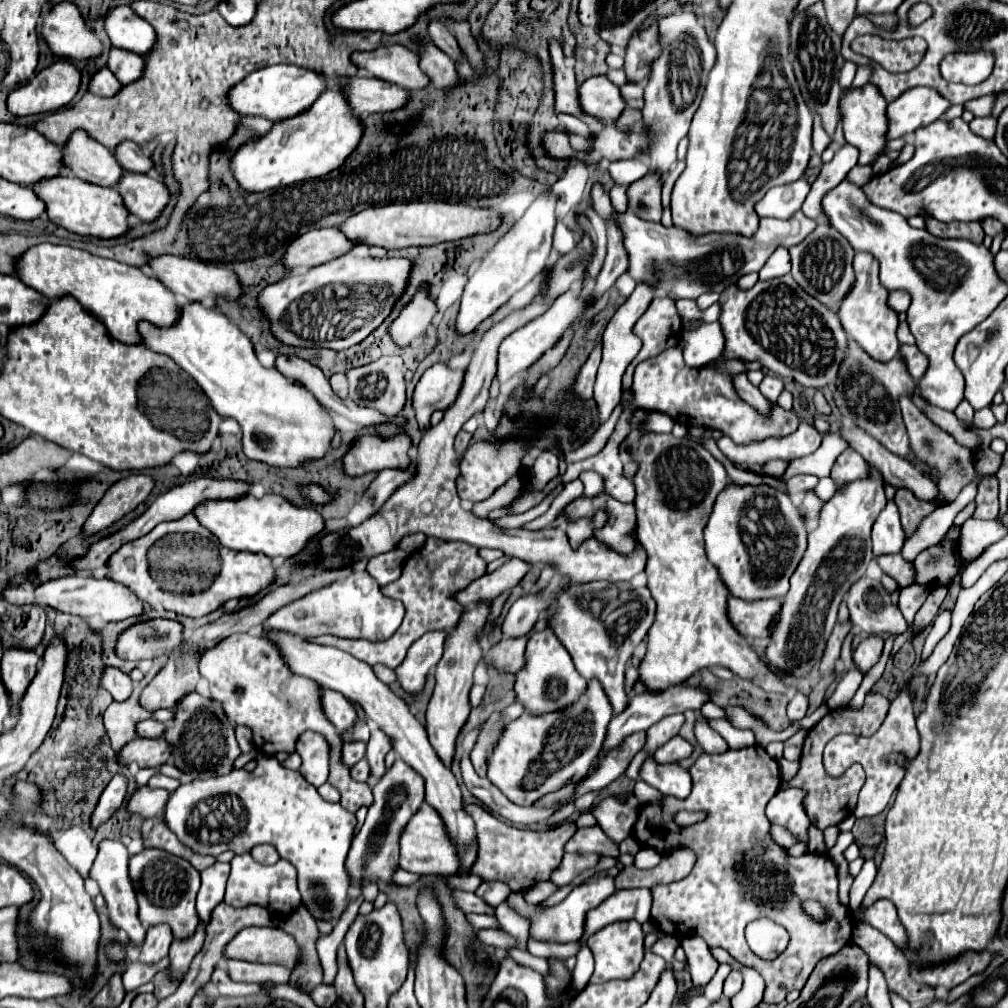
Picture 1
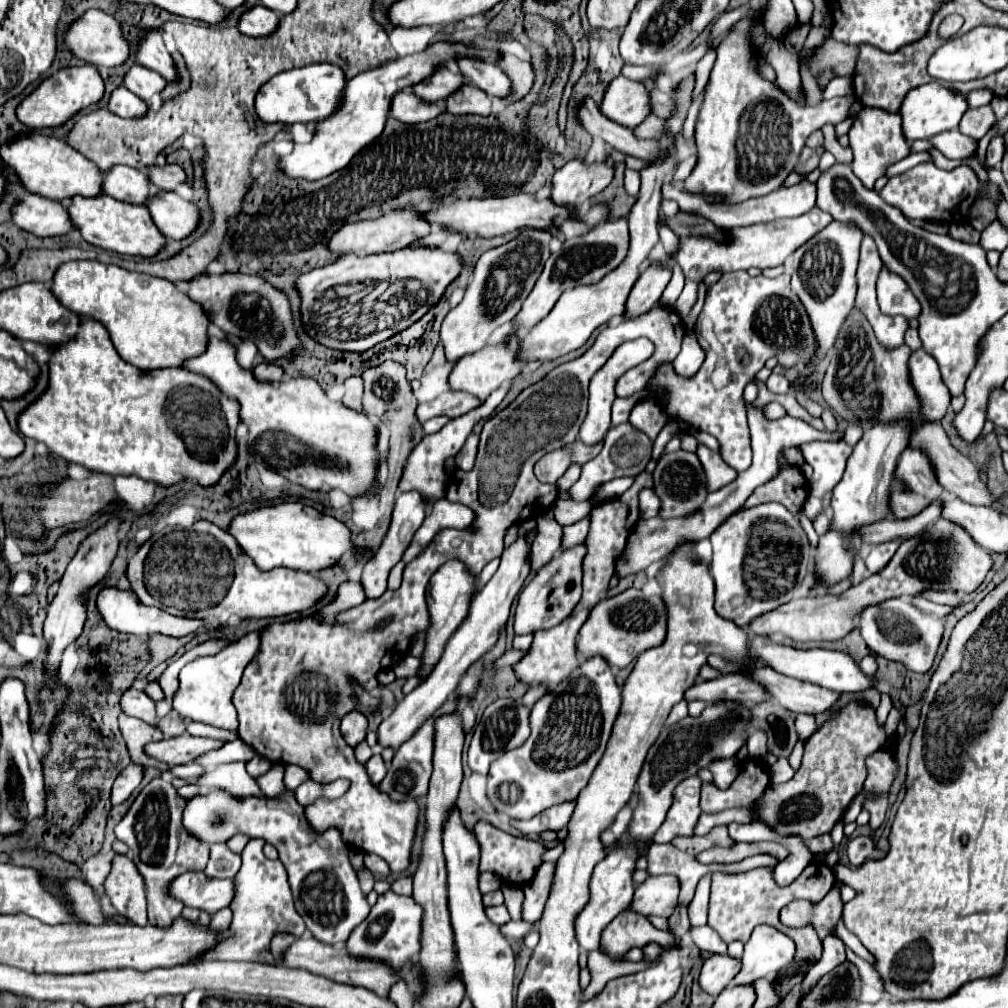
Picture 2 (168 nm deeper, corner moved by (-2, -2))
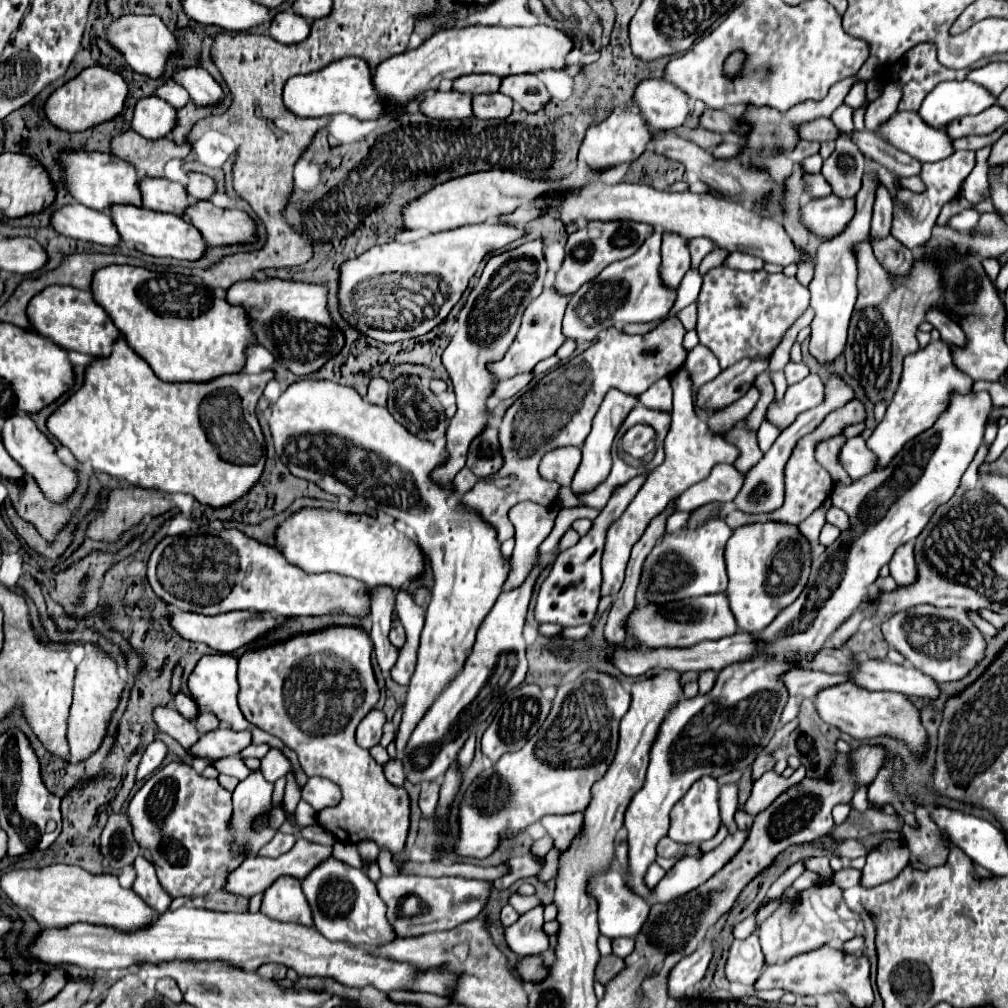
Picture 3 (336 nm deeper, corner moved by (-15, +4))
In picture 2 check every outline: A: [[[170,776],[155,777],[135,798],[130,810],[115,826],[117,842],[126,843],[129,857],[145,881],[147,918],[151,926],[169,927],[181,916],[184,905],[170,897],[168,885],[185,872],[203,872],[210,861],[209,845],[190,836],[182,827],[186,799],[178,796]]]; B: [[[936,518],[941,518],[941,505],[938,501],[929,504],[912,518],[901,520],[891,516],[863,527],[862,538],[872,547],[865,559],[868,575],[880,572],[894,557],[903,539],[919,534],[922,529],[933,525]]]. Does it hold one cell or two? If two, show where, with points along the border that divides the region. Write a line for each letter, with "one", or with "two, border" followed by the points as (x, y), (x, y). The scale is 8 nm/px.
A: one
B: two, border (902, 539), (898, 536), (871, 546)

